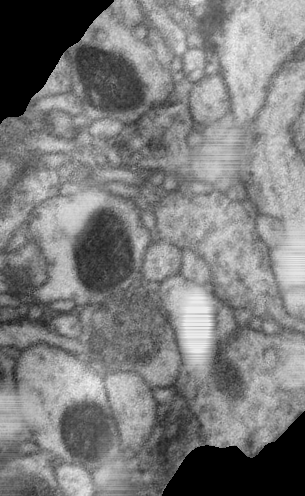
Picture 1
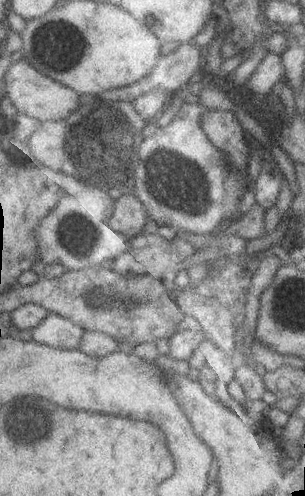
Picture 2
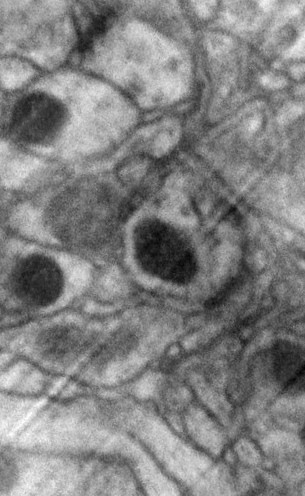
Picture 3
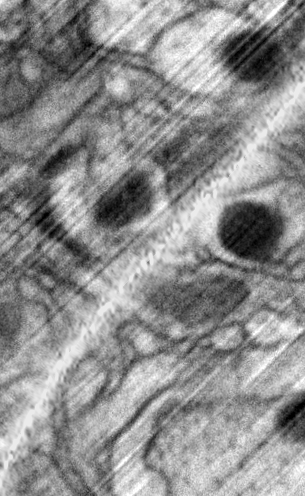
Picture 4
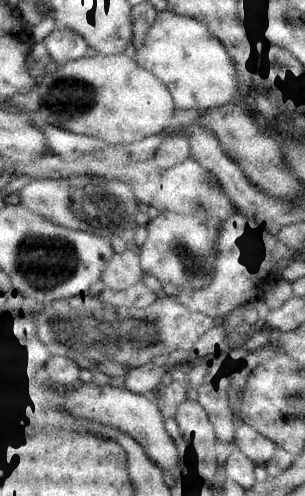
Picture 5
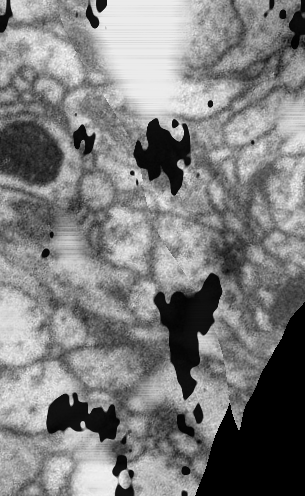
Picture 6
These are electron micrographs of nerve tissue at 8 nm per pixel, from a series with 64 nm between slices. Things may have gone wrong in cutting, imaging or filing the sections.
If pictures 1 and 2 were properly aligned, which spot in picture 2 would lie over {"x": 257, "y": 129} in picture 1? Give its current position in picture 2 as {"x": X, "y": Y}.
{"x": 184, "y": 408}

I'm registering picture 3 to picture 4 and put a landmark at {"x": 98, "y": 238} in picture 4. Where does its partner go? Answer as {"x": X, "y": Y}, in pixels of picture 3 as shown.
{"x": 193, "y": 292}

